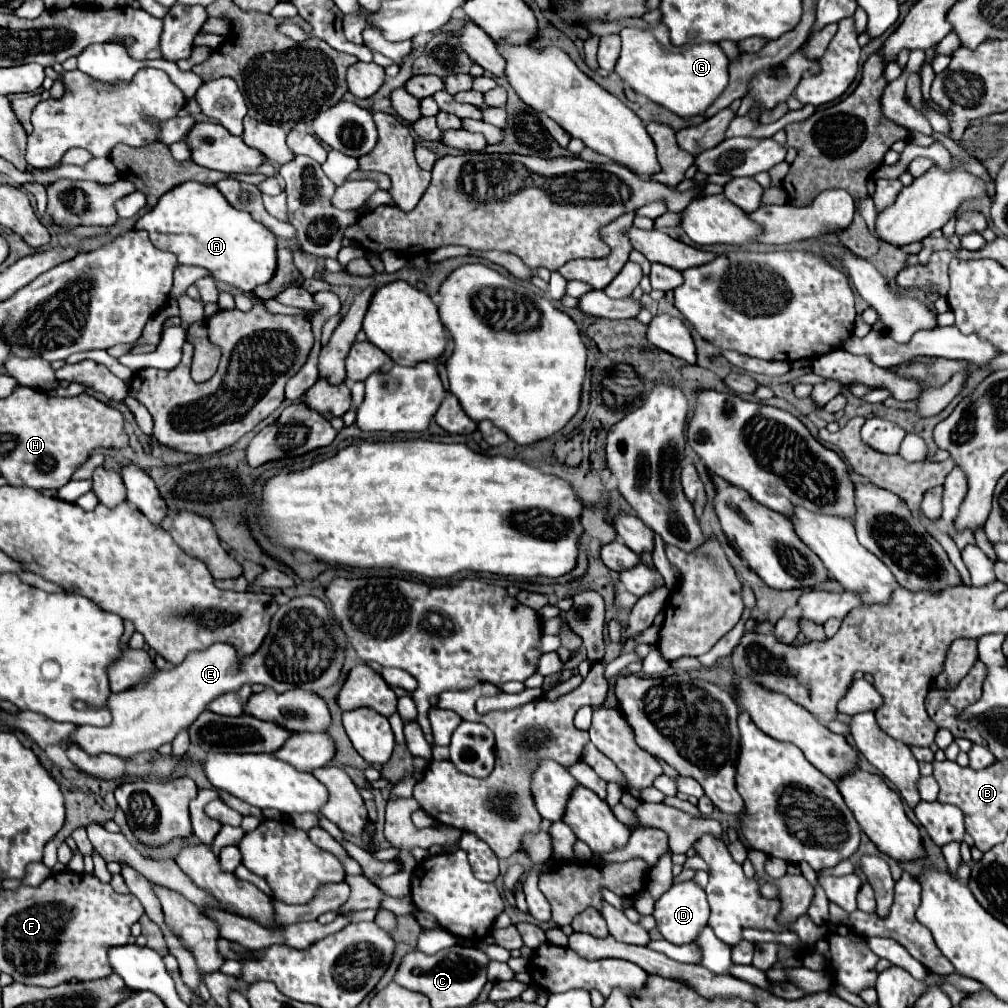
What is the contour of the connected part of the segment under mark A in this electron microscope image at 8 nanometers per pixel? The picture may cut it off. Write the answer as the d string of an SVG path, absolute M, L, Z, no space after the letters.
M182 183L162 195L156 207L136 221L134 229L146 231L156 249L174 253L182 265L204 267L214 279L242 291L254 291L276 273L276 235L228 205L214 187L202 183Z

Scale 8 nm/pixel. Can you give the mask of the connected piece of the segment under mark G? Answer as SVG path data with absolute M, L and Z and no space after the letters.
M662 23L648 29L626 27L620 31L620 37L622 37L622 53L616 63L616 73L620 75L620 79L626 81L636 93L646 95L650 101L674 111L680 117L702 115L704 107L708 107L708 103L712 103L712 99L716 99L716 95L720 95L720 91L724 91L724 87L728 85L728 57L718 43L676 47L670 43L668 27Z

